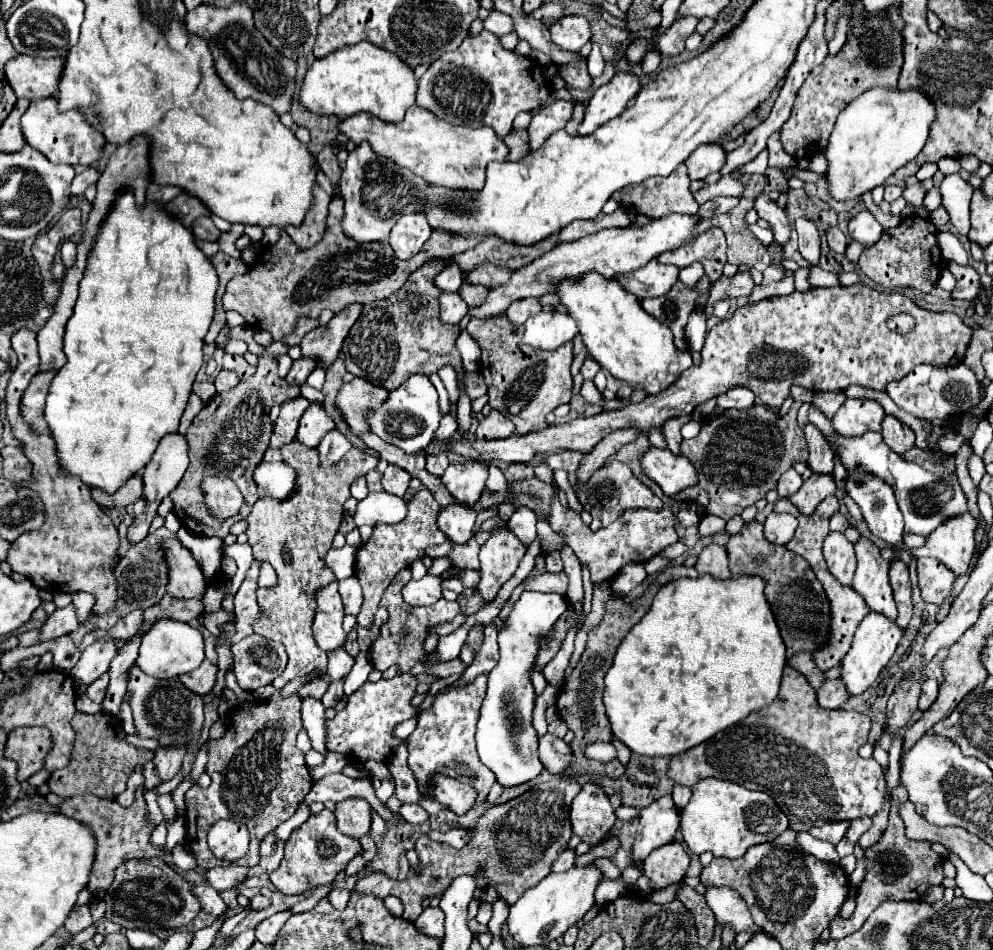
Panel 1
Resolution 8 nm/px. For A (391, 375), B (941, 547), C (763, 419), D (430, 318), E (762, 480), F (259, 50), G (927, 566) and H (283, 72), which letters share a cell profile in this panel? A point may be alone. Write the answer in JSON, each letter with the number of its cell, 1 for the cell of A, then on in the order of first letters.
{"A":1,"B":2,"C":3,"D":1,"E":3,"F":4,"G":5,"H":4}

